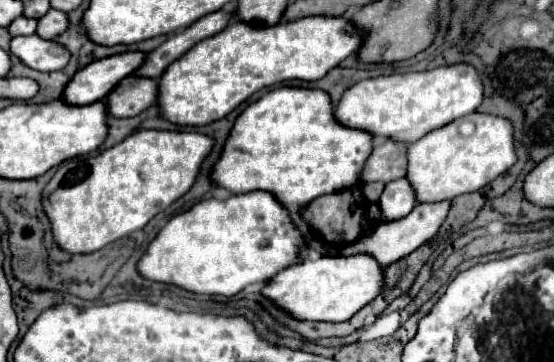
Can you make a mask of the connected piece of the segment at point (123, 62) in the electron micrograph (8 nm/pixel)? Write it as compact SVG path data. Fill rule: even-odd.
M127 51L89 63L69 81L63 99L71 105L87 105L105 99L121 79L135 73L139 65L143 65L145 57L147 53L143 51Z

